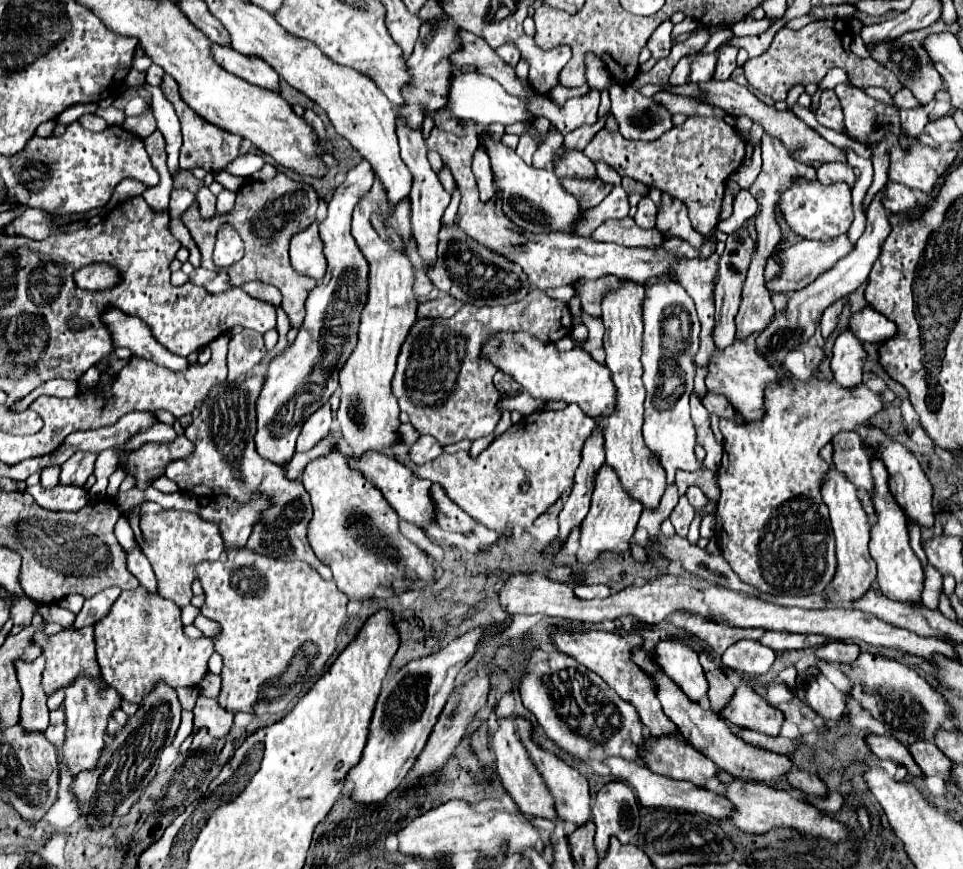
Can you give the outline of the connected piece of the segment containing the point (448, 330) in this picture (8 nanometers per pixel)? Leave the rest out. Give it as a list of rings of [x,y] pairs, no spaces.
[[[534,289],[528,293],[522,301],[500,305],[500,307],[472,307],[464,305],[454,317],[450,319],[416,319],[416,323],[410,327],[410,333],[400,349],[396,373],[392,377],[392,391],[398,399],[398,405],[402,411],[410,415],[412,425],[420,433],[432,435],[442,447],[458,443],[462,439],[476,441],[480,437],[486,437],[494,431],[494,425],[500,419],[500,411],[496,411],[496,403],[500,399],[500,393],[496,391],[492,377],[498,371],[498,367],[482,357],[482,347],[488,339],[494,339],[498,333],[530,333],[536,339],[544,343],[556,343],[558,339],[566,337],[572,331],[572,315],[566,303],[554,301],[546,297],[540,289]]]

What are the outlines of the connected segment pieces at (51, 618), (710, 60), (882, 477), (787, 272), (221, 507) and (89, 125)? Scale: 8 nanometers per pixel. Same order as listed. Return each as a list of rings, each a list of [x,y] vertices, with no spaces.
[[[50,603],[50,605],[38,605],[38,609],[34,611],[38,615],[42,615],[42,621],[44,623],[58,623],[62,627],[72,627],[74,623],[74,613],[58,607],[56,603]]]
[[[696,55],[692,59],[692,71],[690,71],[690,79],[694,83],[708,83],[714,77],[714,69],[716,69],[716,55]]]
[[[876,455],[870,457],[870,469],[872,469],[872,481],[874,481],[874,489],[870,491],[870,501],[874,505],[876,523],[870,527],[868,549],[878,567],[878,575],[876,575],[878,587],[890,599],[920,601],[920,593],[924,589],[924,585],[922,585],[924,571],[922,571],[920,559],[914,555],[914,551],[910,547],[906,517],[902,513],[902,507],[896,503],[896,499],[892,497],[892,493],[888,489],[888,471],[886,471],[884,463],[880,461],[880,457],[876,457]]]
[[[840,235],[838,239],[828,239],[828,241],[814,241],[814,239],[804,239],[788,249],[782,249],[778,253],[778,257],[782,259],[782,273],[778,279],[766,283],[766,287],[770,291],[776,291],[776,293],[792,293],[792,291],[798,291],[806,285],[810,285],[818,275],[822,275],[824,271],[832,269],[836,261],[840,261],[844,255],[848,255],[850,251],[854,249],[852,241],[848,239],[848,235]]]
[[[222,495],[216,497],[212,501],[208,501],[208,505],[198,505],[196,513],[202,519],[208,519],[210,523],[218,525],[222,541],[226,551],[232,547],[244,547],[246,539],[252,531],[252,523],[258,519],[260,509],[268,507],[270,499],[264,499],[264,495],[252,495],[252,503],[250,505],[240,505],[236,501],[232,501],[230,497]]]
[[[86,115],[86,117],[80,119],[80,123],[82,123],[86,129],[90,129],[90,131],[104,131],[104,129],[108,127],[106,121],[104,121],[100,115]]]

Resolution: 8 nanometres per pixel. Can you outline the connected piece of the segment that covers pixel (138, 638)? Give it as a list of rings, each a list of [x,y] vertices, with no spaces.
[[[138,587],[136,591],[126,591],[116,599],[110,613],[94,625],[94,641],[104,681],[114,687],[124,701],[136,705],[140,705],[142,699],[150,695],[160,681],[164,681],[168,687],[198,687],[208,673],[208,659],[214,653],[214,643],[210,639],[184,637],[180,607],[176,607],[176,603],[160,595],[148,595],[144,587]]]

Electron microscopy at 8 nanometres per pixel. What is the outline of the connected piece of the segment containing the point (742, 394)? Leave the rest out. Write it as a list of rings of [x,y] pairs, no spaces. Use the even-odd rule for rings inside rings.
[[[750,335],[746,341],[734,341],[730,347],[726,347],[724,351],[714,351],[710,357],[710,365],[708,365],[708,375],[706,375],[706,387],[708,391],[722,395],[728,399],[728,403],[740,411],[740,415],[750,421],[750,423],[760,423],[764,419],[766,413],[766,405],[764,405],[764,393],[770,385],[780,385],[782,379],[780,375],[768,365],[766,359],[760,359],[760,355],[756,355],[756,347],[754,347],[754,335]]]

